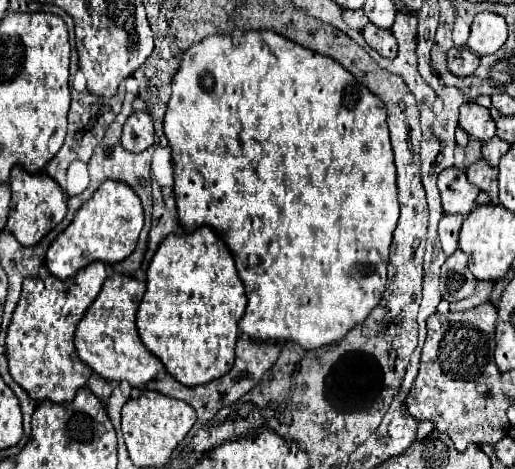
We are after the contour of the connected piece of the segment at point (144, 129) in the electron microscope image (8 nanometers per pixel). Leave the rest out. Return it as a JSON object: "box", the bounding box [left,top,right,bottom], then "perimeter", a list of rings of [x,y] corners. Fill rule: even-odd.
{"box":[122,111,154,153],"perimeter":[[[146,111],[132,113],[124,123],[122,147],[132,153],[140,153],[154,143],[154,125],[152,117]]]}

